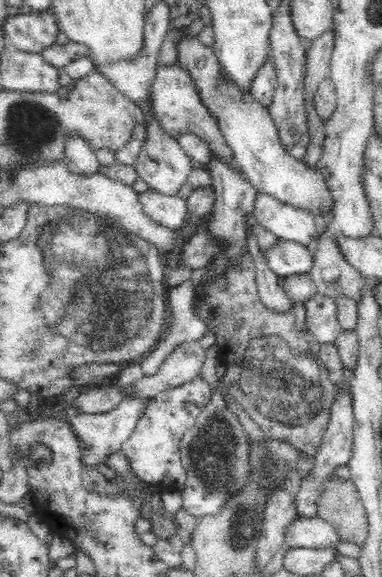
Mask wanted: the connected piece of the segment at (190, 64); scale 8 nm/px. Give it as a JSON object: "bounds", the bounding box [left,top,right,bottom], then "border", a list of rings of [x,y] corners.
{"bounds":[177,36,334,216],"border":[[[184,36],[177,45],[180,63],[195,77],[201,97],[211,114],[217,119],[221,134],[231,149],[236,163],[257,191],[267,192],[280,202],[309,212],[328,216],[334,212],[334,197],[326,183],[324,174],[303,159],[295,158],[279,138],[276,124],[269,109],[254,103],[250,94],[243,95],[221,78],[218,63],[211,48],[202,46],[196,36]]]}

